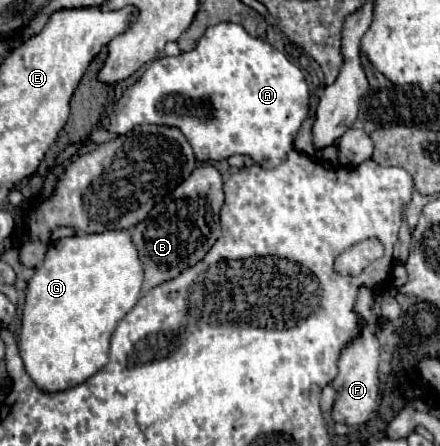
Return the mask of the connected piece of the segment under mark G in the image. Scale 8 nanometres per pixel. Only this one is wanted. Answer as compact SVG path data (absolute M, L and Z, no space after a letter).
M129 229L91 235L81 233L49 245L45 261L39 269L35 269L25 289L25 307L19 335L19 353L29 377L37 383L37 387L43 391L63 391L95 375L107 363L109 337L113 335L117 323L135 307L139 299L141 283L143 263Z

